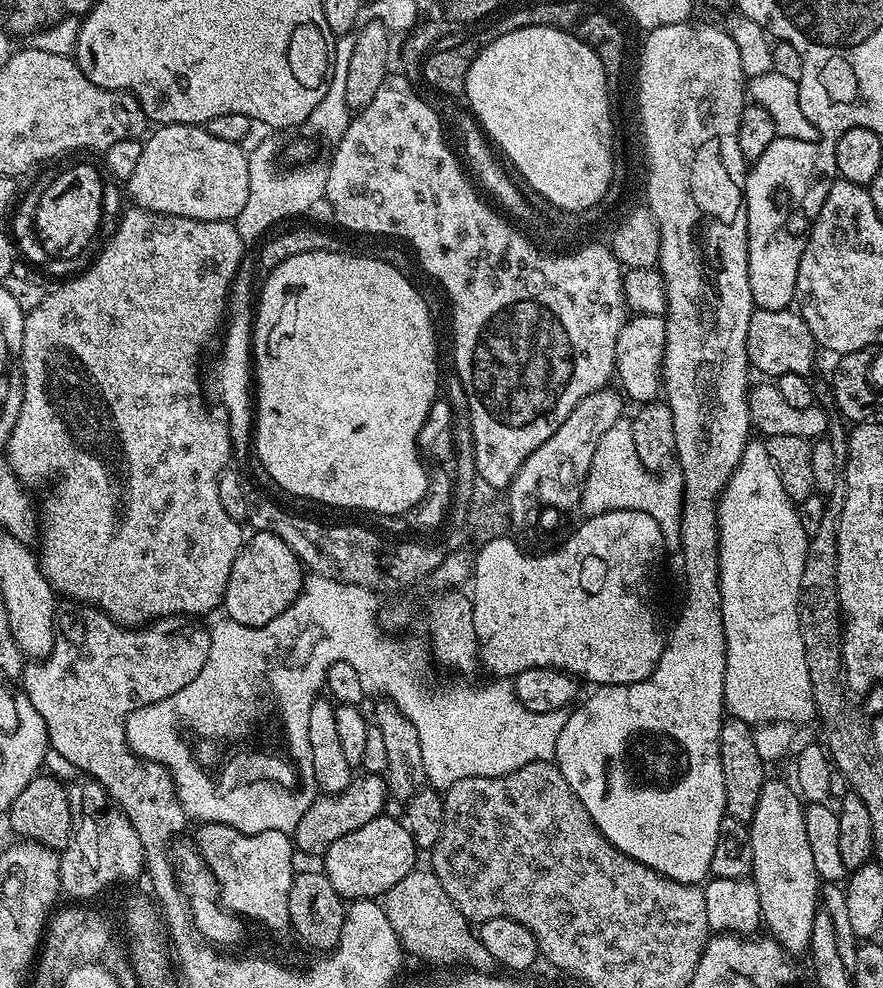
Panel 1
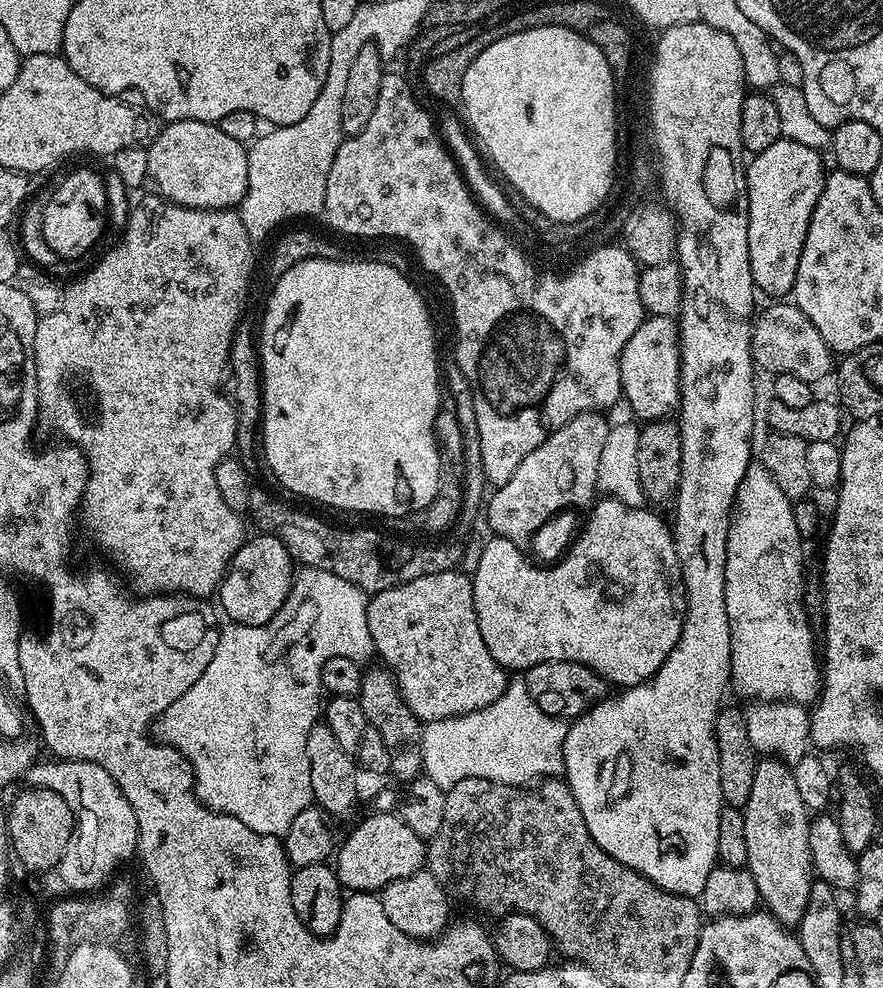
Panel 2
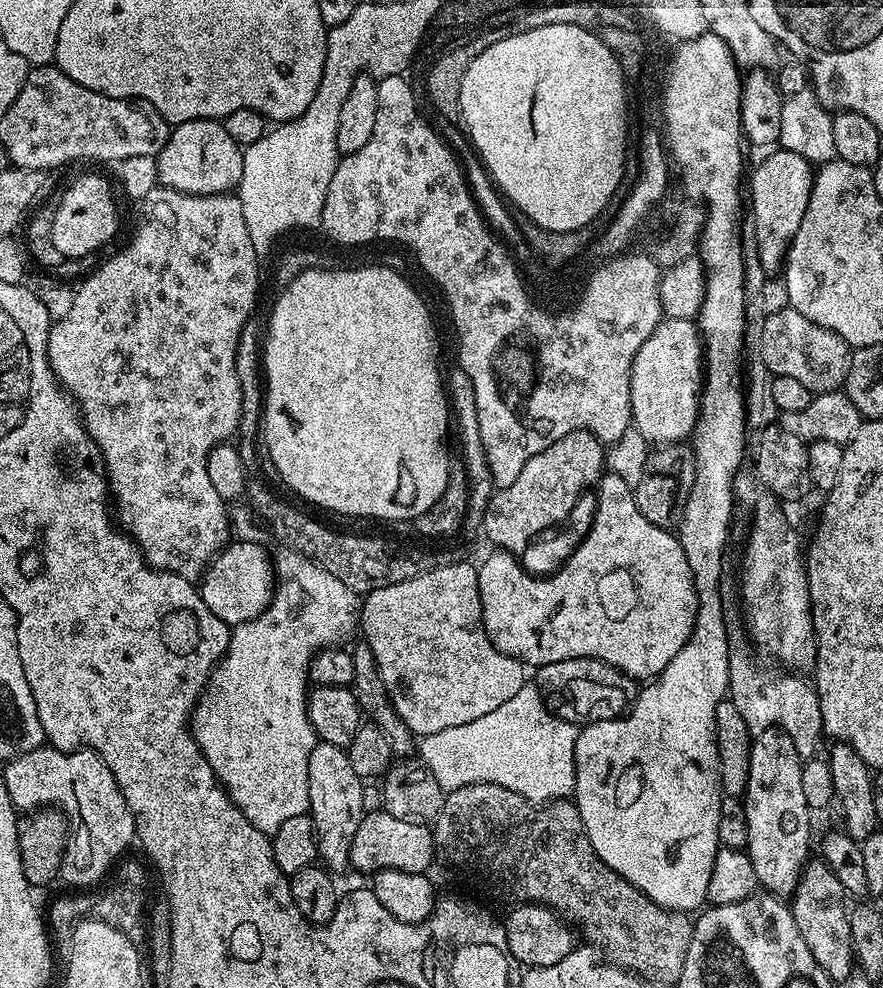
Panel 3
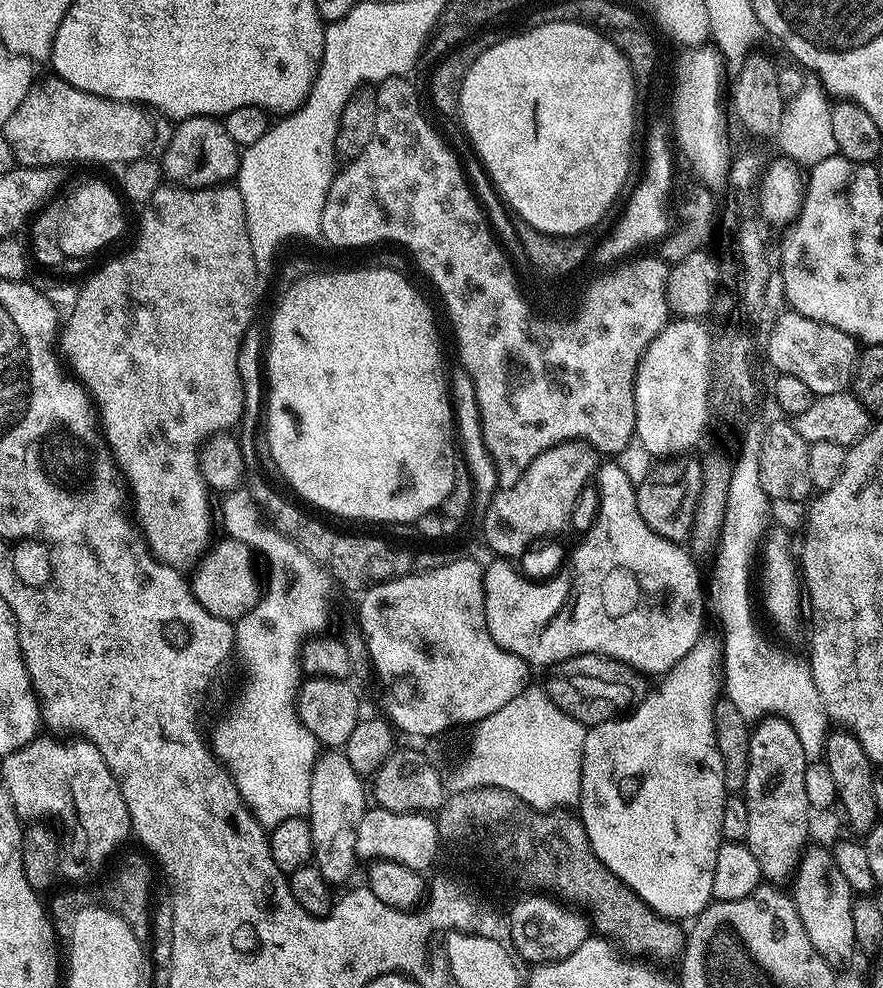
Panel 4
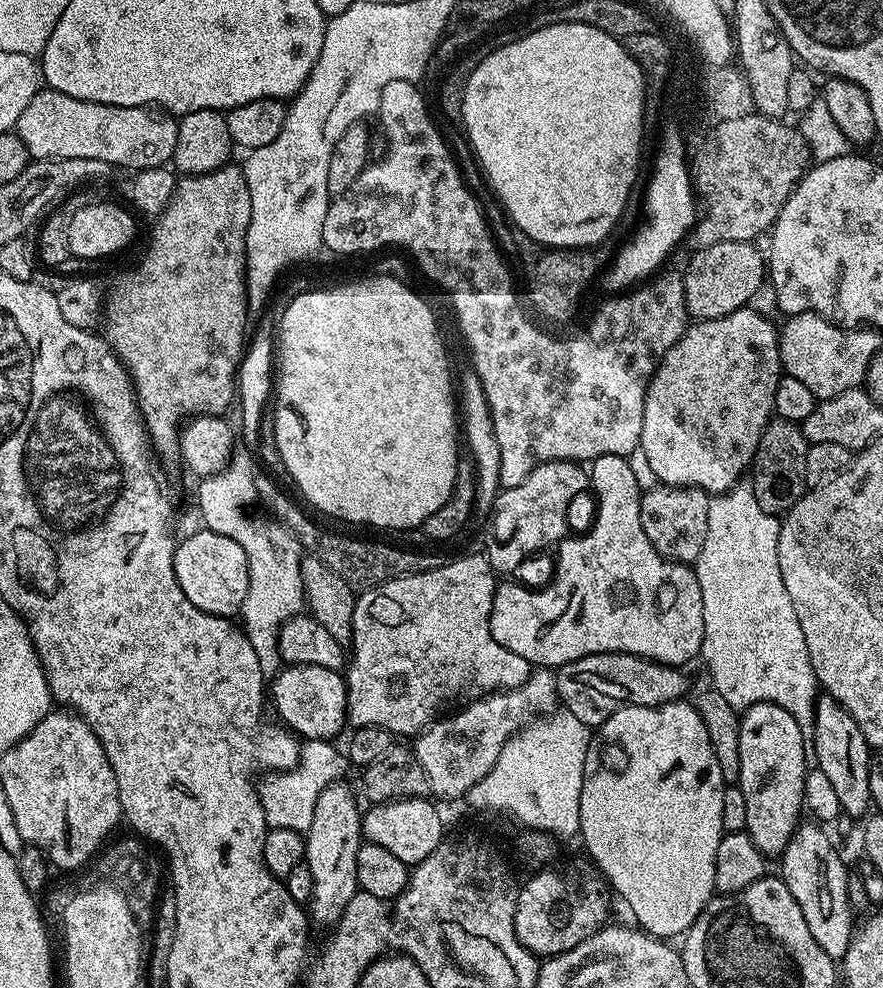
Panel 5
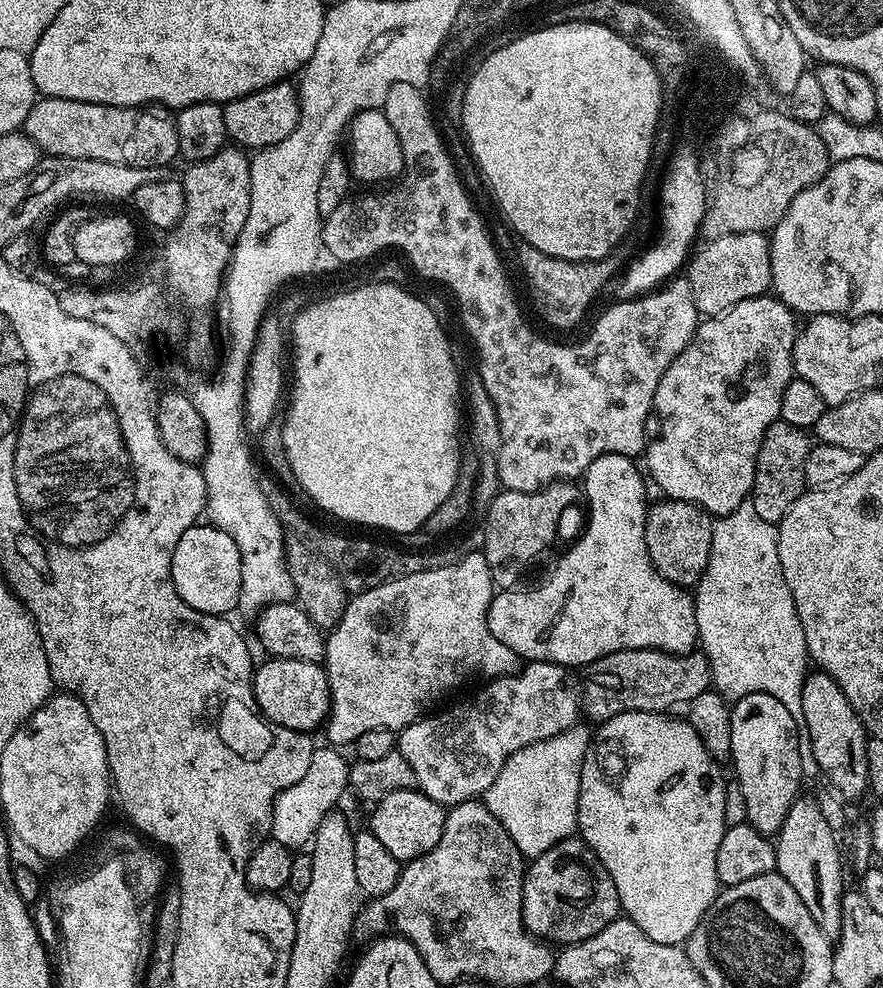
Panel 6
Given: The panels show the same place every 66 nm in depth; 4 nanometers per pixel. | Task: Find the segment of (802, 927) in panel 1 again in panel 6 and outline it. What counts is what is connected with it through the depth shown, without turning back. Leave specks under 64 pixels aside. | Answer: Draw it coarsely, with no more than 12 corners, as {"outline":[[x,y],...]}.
{"outline":[[782,702],[731,705],[747,823],[775,837],[801,795],[800,728]]}

